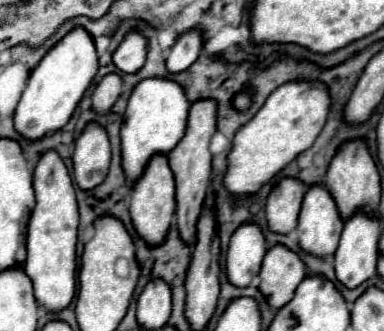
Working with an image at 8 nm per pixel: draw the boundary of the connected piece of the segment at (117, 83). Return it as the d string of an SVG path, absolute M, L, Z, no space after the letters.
M108 74L102 78L102 82L96 86L94 94L92 94L92 108L96 112L108 112L114 102L118 100L122 92L122 78L120 74Z

